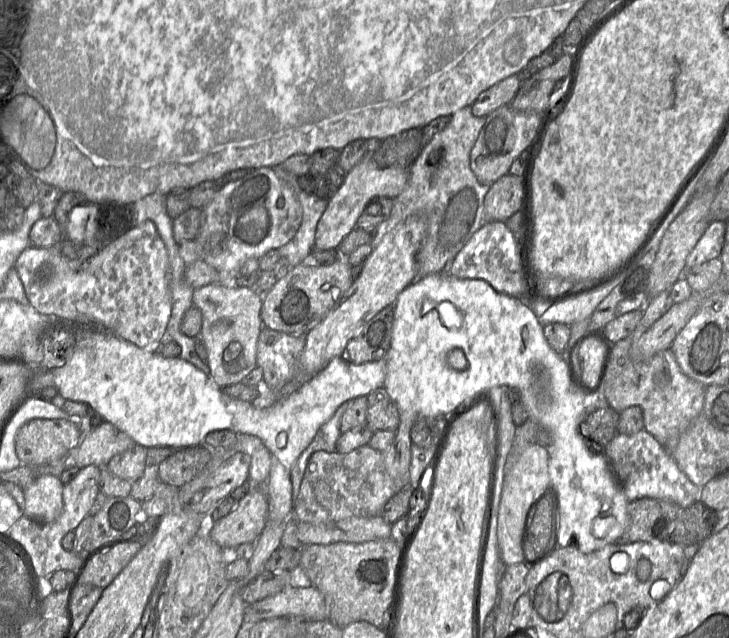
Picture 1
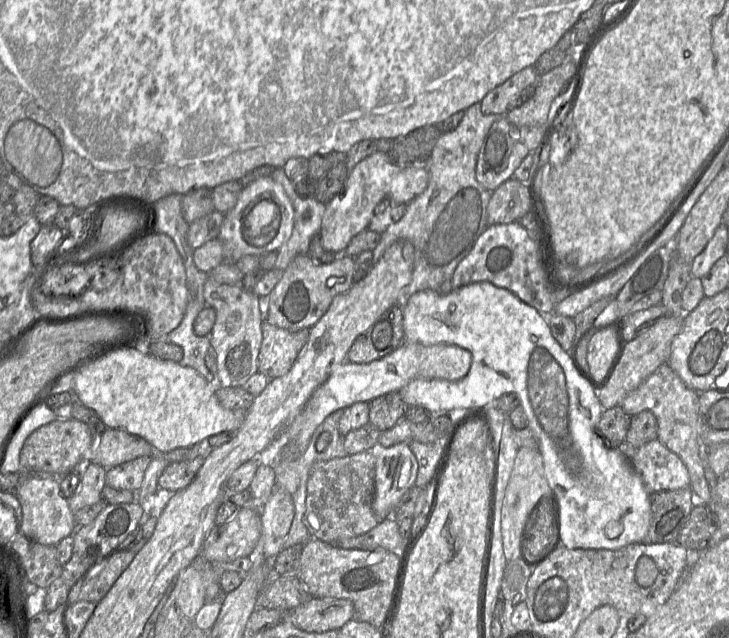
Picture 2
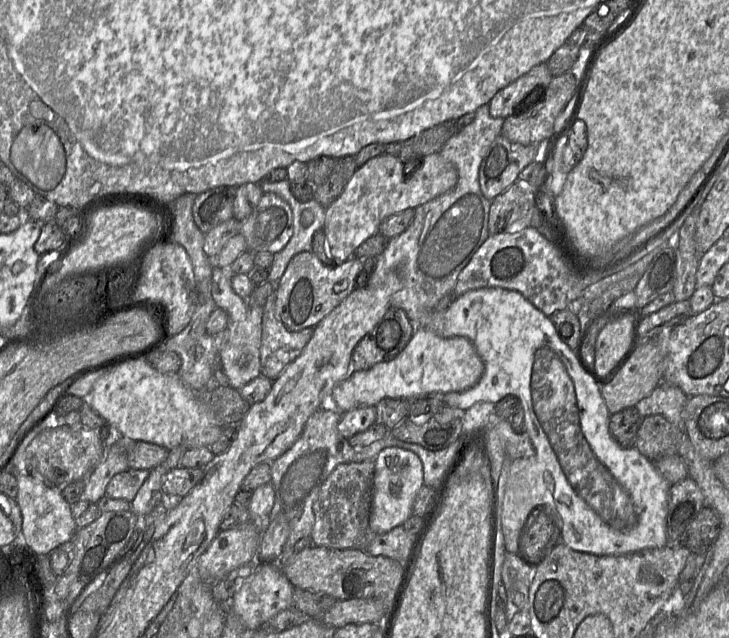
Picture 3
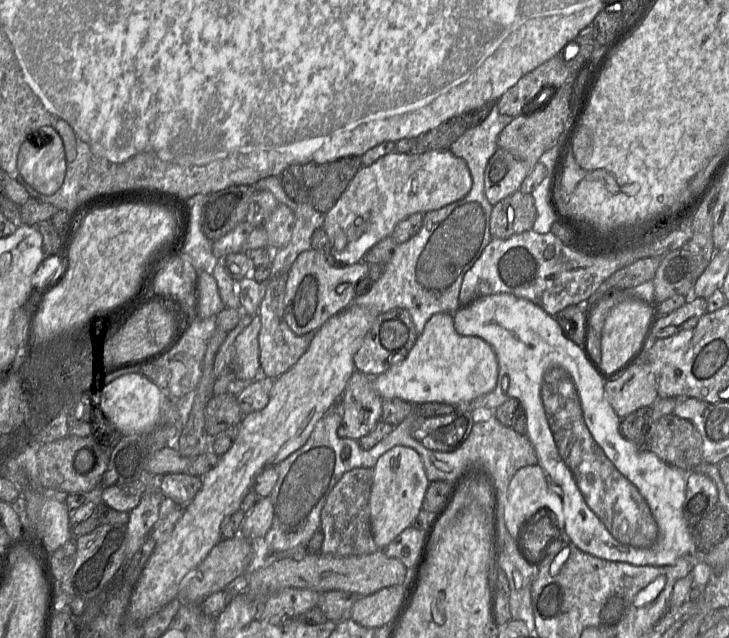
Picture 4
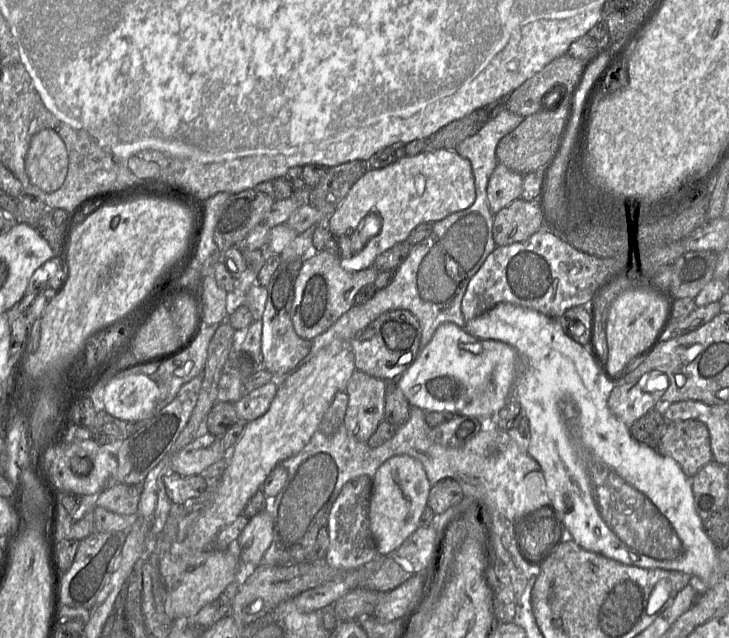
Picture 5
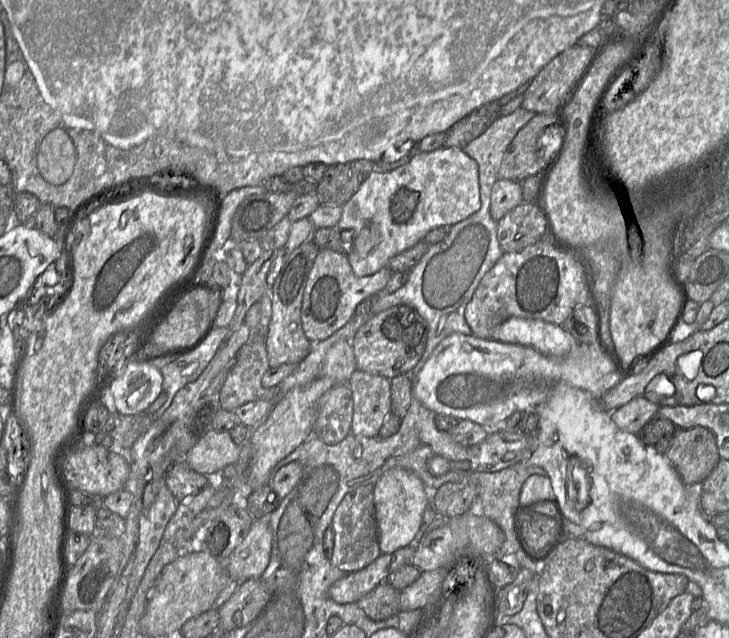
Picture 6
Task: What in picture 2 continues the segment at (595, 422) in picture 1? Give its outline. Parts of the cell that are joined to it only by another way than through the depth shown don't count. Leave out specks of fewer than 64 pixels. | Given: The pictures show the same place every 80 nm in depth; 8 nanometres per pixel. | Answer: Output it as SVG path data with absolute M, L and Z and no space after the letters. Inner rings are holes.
M620 406L604 409L601 419L597 424L596 432L609 447L618 448L621 443L626 441L631 417Z

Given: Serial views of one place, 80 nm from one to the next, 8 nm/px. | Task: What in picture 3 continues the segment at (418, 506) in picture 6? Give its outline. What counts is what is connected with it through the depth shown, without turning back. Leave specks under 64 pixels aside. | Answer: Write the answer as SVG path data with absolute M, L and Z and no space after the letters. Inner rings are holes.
M385 447L374 459L374 479L370 511L370 528L384 534L403 525L412 515L412 506L419 490L424 486L423 465L414 452L397 447Z

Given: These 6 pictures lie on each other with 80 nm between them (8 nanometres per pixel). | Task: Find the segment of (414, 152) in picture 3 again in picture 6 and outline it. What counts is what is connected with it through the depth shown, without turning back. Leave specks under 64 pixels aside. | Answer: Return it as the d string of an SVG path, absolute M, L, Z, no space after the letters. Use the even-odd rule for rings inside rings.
M495 100L473 110L446 131L445 146L464 148L503 116L502 107L499 100Z

